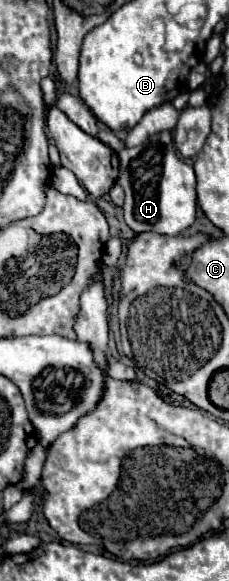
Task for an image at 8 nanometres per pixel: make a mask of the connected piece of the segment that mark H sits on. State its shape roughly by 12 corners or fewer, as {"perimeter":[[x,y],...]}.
{"perimeter":[[172,132],[118,152],[124,220],[178,236],[196,220],[194,168]]}

